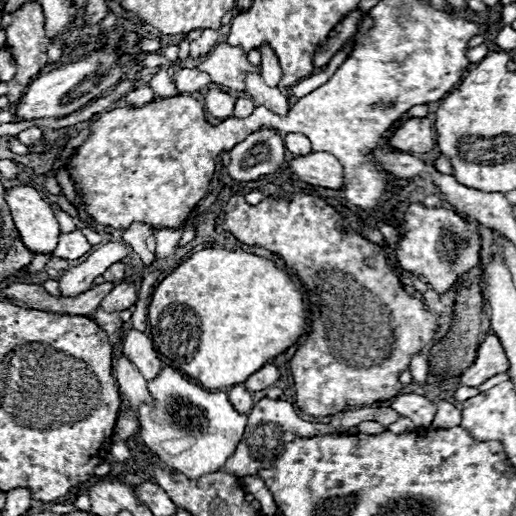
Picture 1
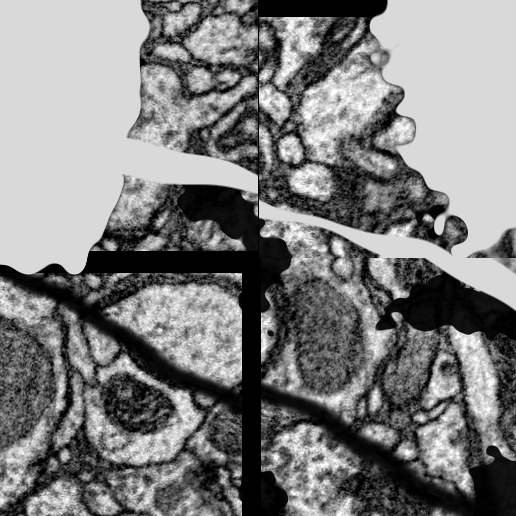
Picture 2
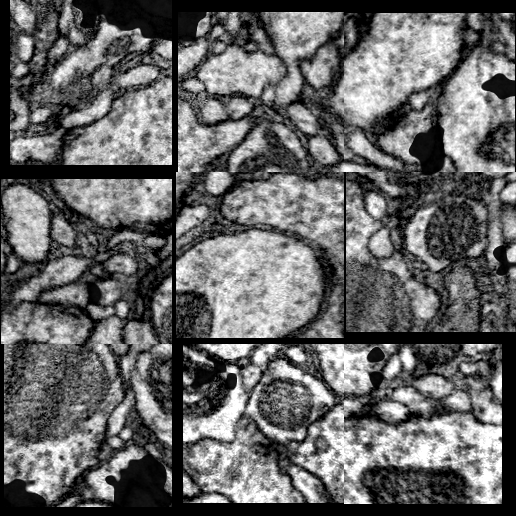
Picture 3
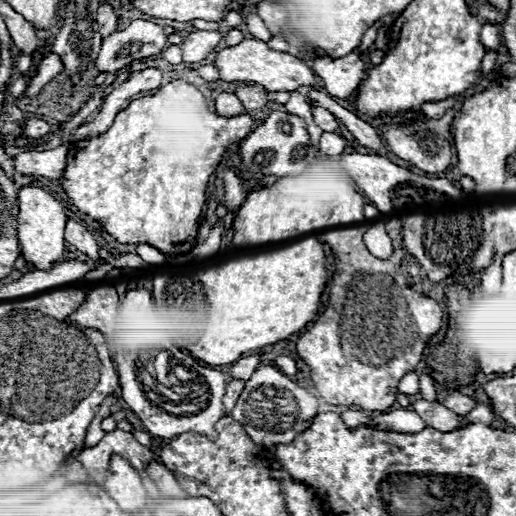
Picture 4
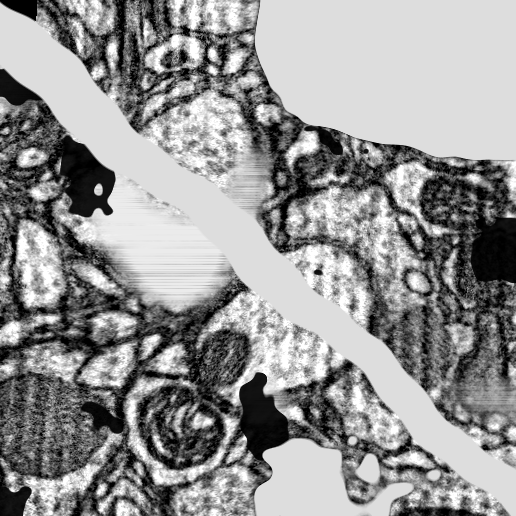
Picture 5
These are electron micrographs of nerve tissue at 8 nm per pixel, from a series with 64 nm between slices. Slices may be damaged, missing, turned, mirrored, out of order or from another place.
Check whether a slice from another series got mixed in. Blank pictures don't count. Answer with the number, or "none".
none

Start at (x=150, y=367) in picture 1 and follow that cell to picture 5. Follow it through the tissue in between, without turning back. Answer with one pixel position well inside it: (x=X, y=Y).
(x=172, y=360)

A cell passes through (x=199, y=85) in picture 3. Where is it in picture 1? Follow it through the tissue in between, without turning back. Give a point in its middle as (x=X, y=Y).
(x=188, y=80)

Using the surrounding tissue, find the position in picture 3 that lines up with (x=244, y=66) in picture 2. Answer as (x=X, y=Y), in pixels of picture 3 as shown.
(x=255, y=98)

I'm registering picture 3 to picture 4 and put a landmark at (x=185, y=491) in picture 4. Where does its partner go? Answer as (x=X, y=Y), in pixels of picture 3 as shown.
(x=205, y=494)

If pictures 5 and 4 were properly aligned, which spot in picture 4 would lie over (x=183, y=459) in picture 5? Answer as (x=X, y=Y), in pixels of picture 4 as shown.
(x=179, y=408)

